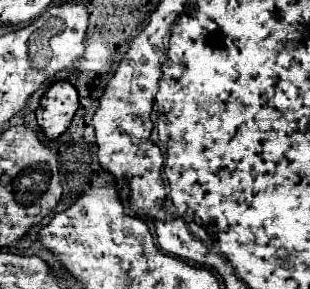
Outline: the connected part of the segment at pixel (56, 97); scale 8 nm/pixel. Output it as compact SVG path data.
M67 81L53 83L53 87L43 95L41 105L37 109L37 123L43 135L47 139L61 137L69 129L77 109L77 89Z

